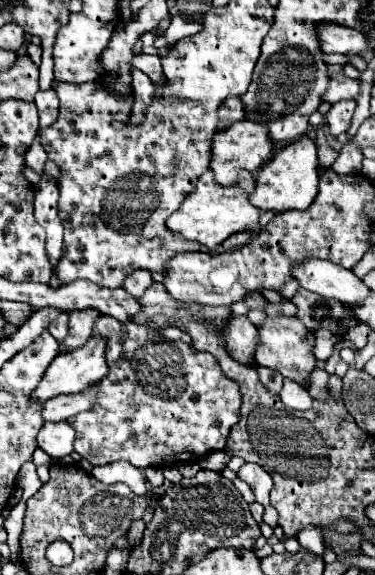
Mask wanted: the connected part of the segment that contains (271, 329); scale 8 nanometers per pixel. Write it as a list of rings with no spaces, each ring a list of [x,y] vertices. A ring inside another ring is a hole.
[[[267,318],[261,326],[261,346],[257,346],[257,354],[255,354],[255,360],[259,366],[265,366],[273,372],[279,372],[283,378],[289,378],[293,382],[297,382],[299,386],[307,388],[307,382],[309,382],[309,374],[313,372],[317,360],[315,360],[315,354],[313,354],[313,346],[315,346],[315,340],[313,340],[313,332],[309,332],[297,318],[279,318],[279,320],[271,320]],[[299,336],[309,336],[307,342],[303,342],[299,346]]]

